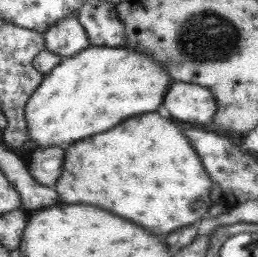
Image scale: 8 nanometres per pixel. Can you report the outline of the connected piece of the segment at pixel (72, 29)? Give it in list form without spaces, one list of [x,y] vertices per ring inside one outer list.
[[[76,17],[56,21],[42,35],[45,49],[58,55],[60,59],[70,57],[89,46],[88,37]]]

